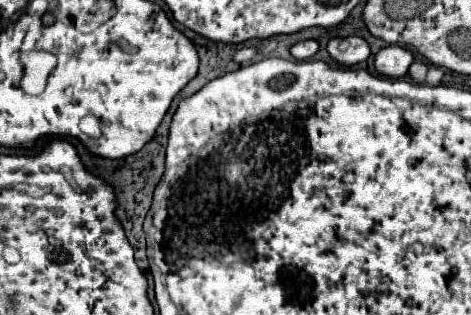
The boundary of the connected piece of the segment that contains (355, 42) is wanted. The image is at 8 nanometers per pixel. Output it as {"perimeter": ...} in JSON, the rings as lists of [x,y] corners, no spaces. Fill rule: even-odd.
{"perimeter":[[[361,36],[331,38],[327,44],[327,50],[339,64],[345,64],[345,66],[365,62],[371,56],[371,48]]]}

